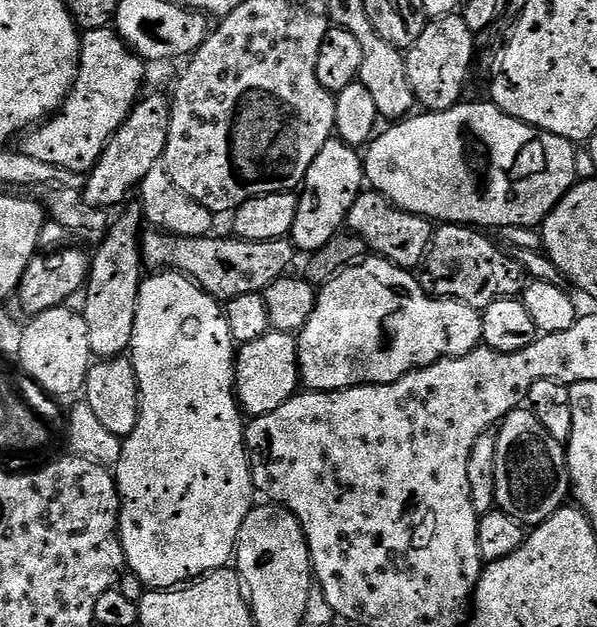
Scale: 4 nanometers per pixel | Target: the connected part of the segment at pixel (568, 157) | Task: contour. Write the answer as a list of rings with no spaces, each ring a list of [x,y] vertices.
[[[460,101],[454,107],[444,111],[427,111],[426,113],[415,113],[406,119],[390,124],[387,131],[383,130],[368,144],[364,152],[363,168],[366,182],[380,195],[385,196],[396,207],[414,215],[423,215],[426,219],[438,221],[440,224],[458,223],[474,227],[476,229],[491,229],[487,227],[513,227],[516,229],[535,229],[542,224],[547,215],[564,199],[575,186],[577,176],[575,174],[576,144],[568,141],[565,137],[557,137],[553,133],[545,133],[536,127],[530,127],[528,123],[517,121],[509,117],[500,107],[496,107],[490,101],[484,103],[467,103]]]

